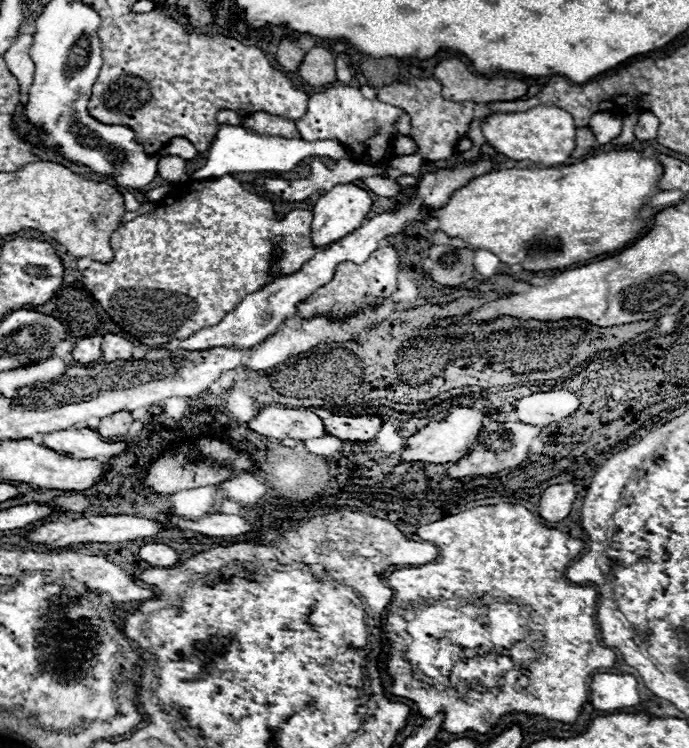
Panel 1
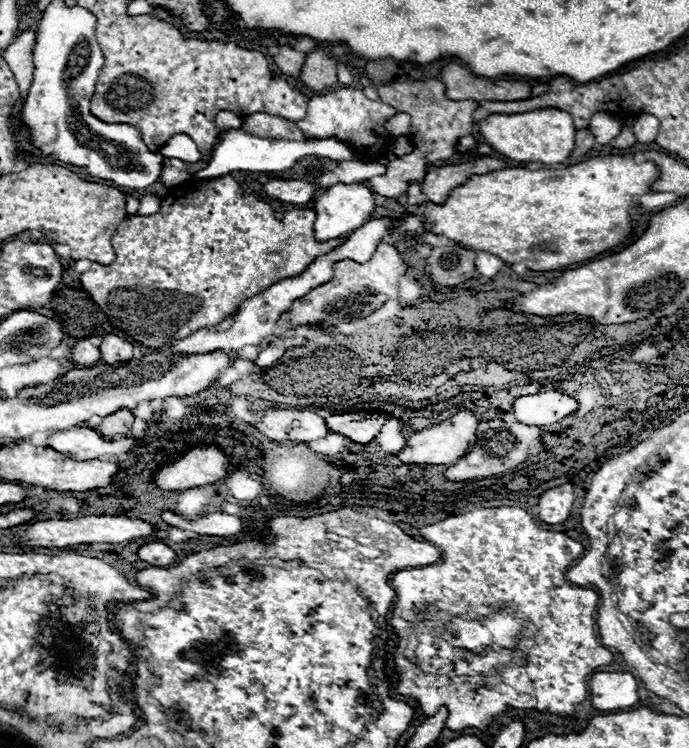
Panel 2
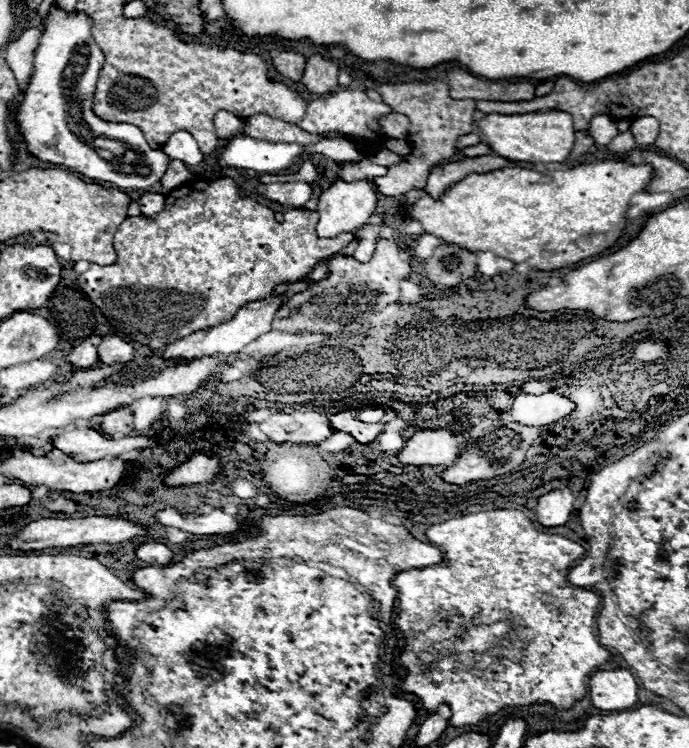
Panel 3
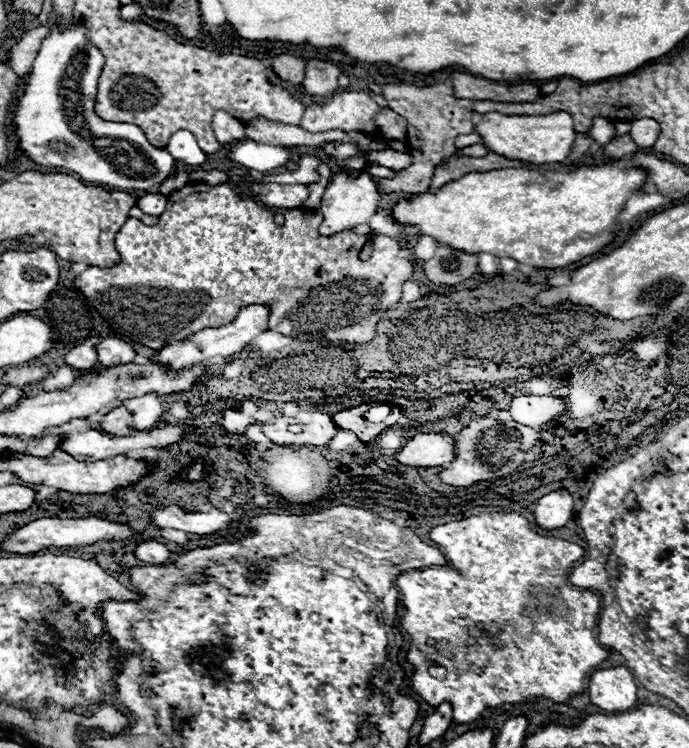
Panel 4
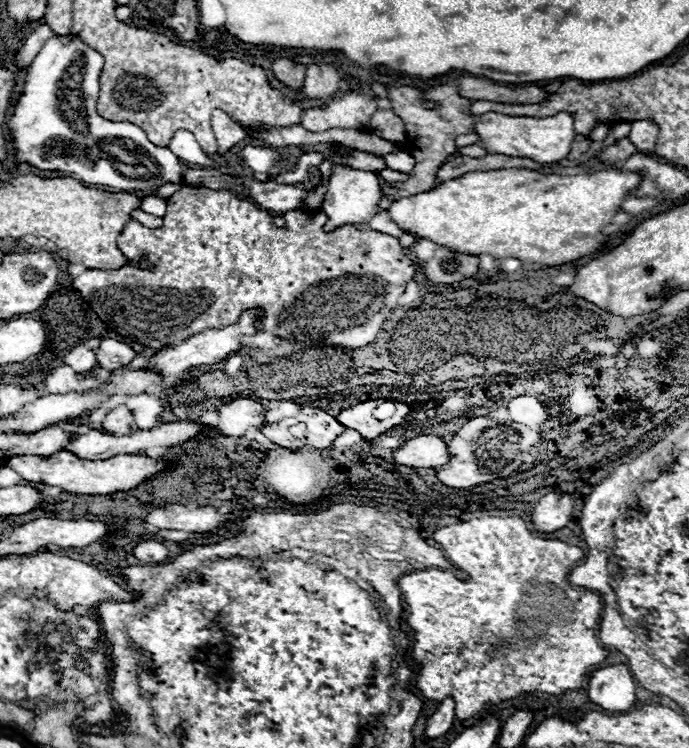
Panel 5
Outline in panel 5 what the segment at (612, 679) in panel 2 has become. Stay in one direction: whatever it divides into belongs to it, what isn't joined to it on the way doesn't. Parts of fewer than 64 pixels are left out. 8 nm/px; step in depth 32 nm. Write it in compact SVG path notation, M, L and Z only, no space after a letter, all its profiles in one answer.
M626 664L592 672L588 696L604 710L628 710L636 702L634 676Z

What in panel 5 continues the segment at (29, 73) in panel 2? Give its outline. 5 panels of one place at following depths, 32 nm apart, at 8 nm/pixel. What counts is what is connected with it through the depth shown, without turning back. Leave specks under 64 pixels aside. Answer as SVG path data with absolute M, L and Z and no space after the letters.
M47 24L39 25L26 39L22 41L21 48L15 56L16 66L20 70L26 70L36 54L40 51L46 38L50 38L54 32L48 28Z

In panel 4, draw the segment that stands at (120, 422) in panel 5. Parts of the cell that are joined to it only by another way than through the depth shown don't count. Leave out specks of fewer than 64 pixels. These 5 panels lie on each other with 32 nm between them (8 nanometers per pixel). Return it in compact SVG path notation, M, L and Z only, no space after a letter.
M118 406L110 410L104 420L102 420L102 430L108 434L134 434L134 422L132 422L132 412L126 410L124 406Z

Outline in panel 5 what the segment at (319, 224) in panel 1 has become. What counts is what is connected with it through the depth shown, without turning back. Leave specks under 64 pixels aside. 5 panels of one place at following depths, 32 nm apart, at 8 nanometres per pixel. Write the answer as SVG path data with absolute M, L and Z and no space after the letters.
M336 166L330 176L328 190L322 200L322 212L328 216L328 222L324 226L326 232L332 232L340 226L346 224L364 224L368 218L372 218L378 212L378 202L380 202L382 190L380 190L380 178L372 172L364 170L352 170L346 166Z

